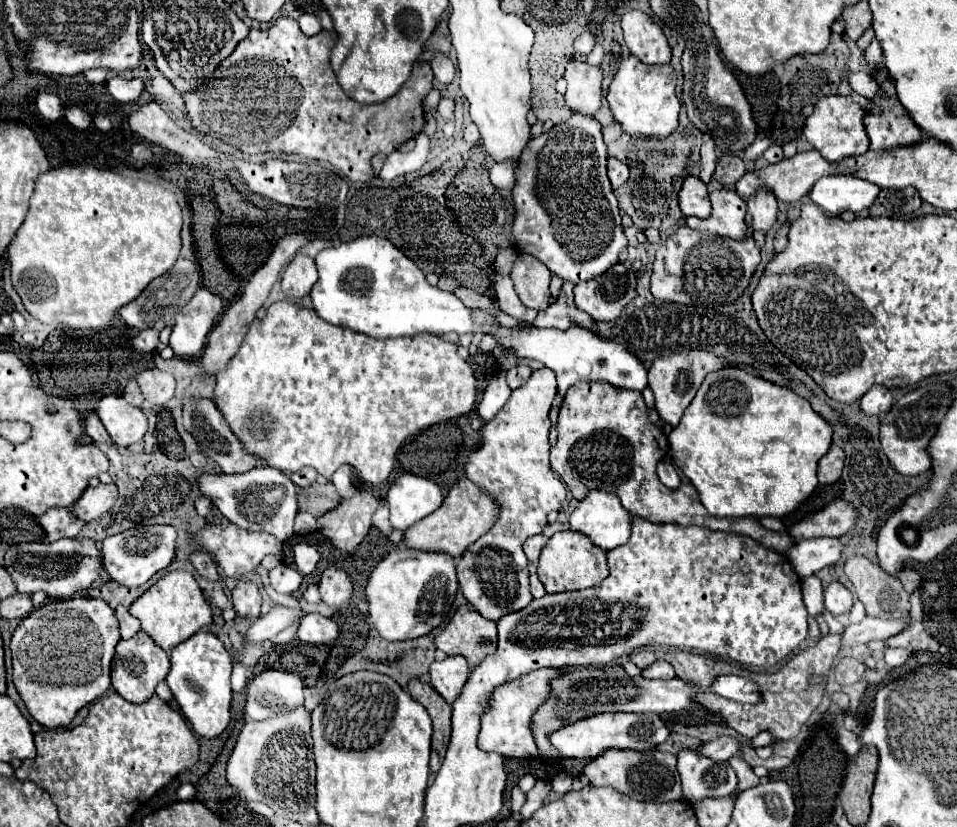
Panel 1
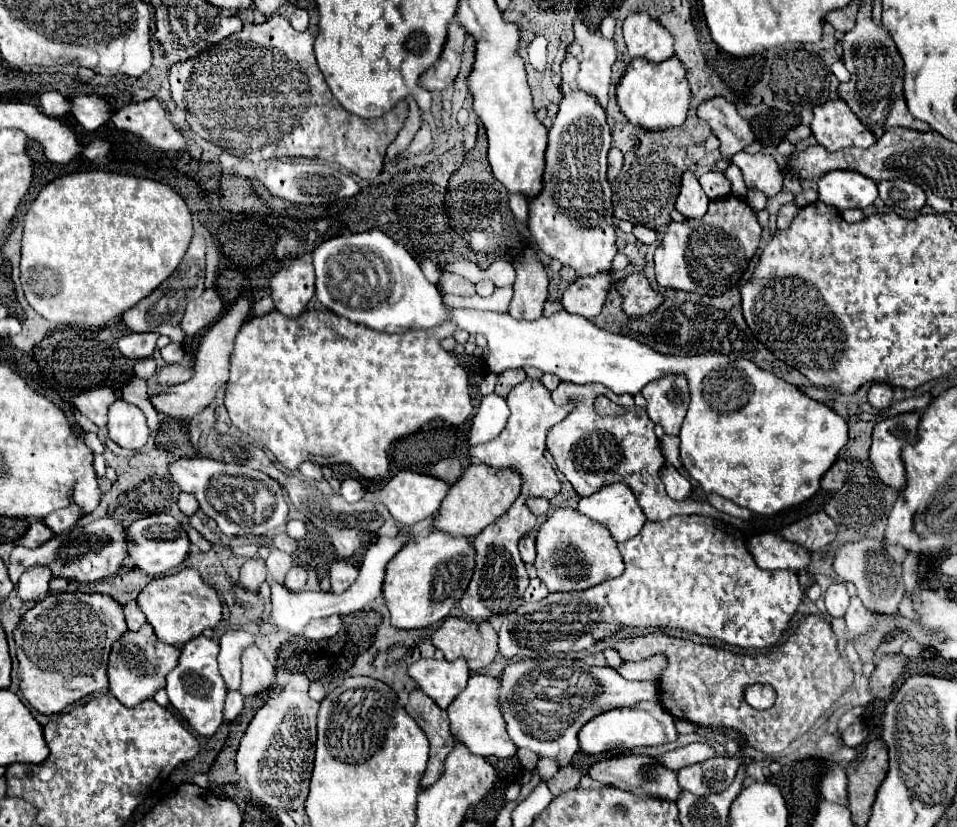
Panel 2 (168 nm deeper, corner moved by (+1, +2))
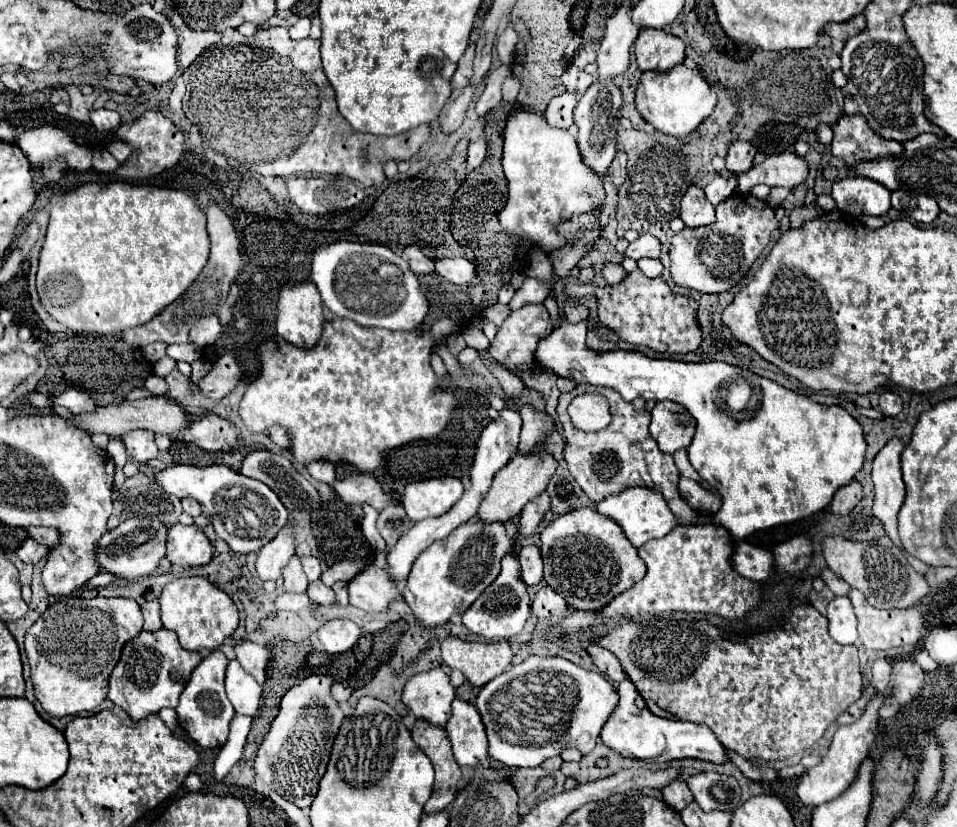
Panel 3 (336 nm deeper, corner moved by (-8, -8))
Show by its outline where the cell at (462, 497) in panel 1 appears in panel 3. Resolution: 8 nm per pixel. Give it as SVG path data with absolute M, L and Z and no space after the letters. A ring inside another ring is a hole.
M545 449L531 451L529 455L515 455L515 459L511 459L511 463L507 463L507 467L503 467L495 475L493 485L491 485L487 497L481 501L477 519L481 519L483 523L495 523L495 521L509 521L509 519L513 519L517 513L521 513L521 509L531 499L535 499L539 493L545 491L551 475L555 471L557 471L557 461Z

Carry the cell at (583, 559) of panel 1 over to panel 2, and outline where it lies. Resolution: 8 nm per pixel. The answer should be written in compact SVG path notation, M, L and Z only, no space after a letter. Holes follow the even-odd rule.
M574 509L554 511L536 535L536 571L548 591L584 591L606 579L620 577L624 571L622 557L606 527Z

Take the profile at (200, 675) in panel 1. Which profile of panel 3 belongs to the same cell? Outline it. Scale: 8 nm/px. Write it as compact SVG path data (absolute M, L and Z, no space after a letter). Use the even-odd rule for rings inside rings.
M211 651L193 671L185 691L181 693L179 705L175 707L179 725L187 731L187 735L201 747L217 749L223 747L229 735L229 723L235 715L231 701L225 695L225 667L227 657L221 651Z

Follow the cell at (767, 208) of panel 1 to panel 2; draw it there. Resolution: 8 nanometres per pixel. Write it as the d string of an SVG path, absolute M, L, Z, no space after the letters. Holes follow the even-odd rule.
M742 151L732 157L732 163L740 167L748 189L758 189L768 199L780 193L784 181L784 169L770 155L764 153L748 155Z

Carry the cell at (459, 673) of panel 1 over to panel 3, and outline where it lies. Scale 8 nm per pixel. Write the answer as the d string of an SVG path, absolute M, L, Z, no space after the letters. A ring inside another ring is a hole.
M431 669L413 675L405 687L401 701L421 721L443 727L451 717L451 701L455 699L455 687L441 669Z

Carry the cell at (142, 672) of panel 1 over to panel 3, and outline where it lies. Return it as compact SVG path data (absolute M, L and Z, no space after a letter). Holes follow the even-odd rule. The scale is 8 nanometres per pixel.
M141 631L137 637L127 641L121 651L121 659L109 677L109 699L119 705L133 721L157 713L163 707L177 707L179 695L183 693L193 669L199 663L201 655L185 651L177 641L175 631Z

